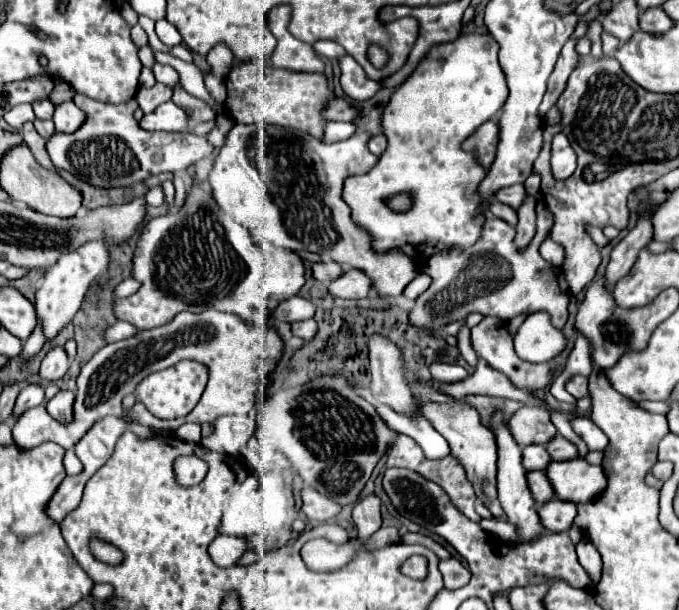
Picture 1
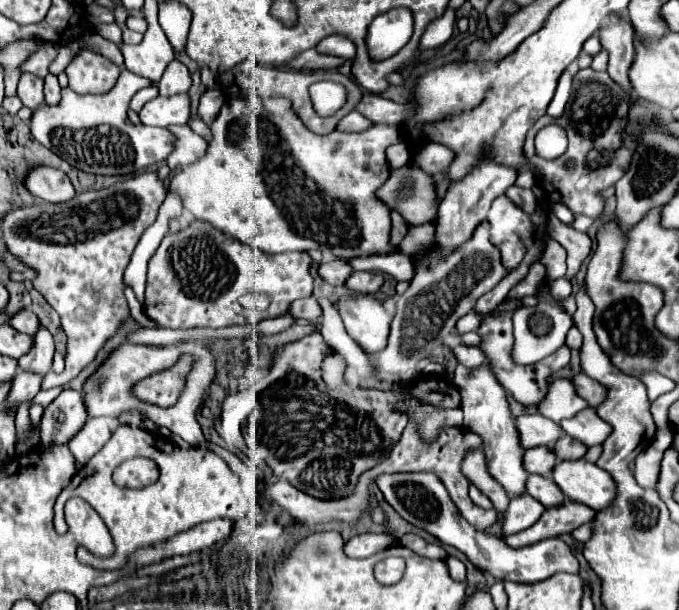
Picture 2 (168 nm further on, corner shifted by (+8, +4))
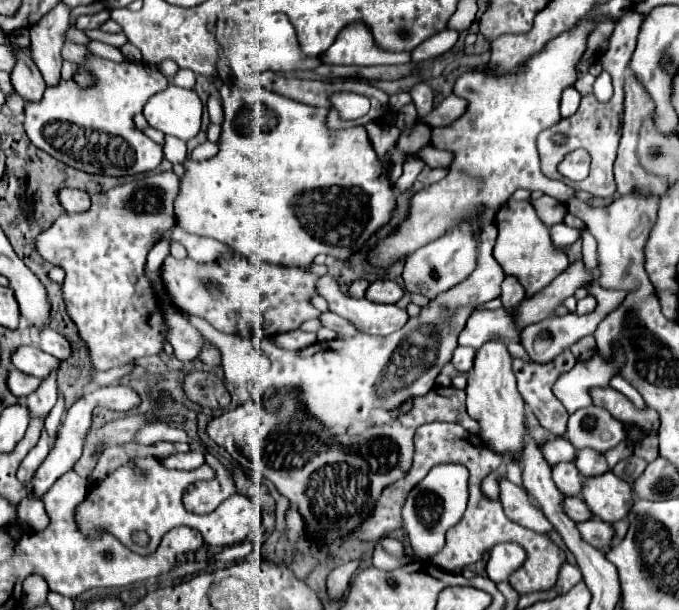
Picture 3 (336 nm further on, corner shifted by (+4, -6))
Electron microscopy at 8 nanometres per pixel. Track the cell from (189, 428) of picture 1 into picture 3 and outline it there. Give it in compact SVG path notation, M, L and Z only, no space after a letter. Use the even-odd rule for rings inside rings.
M189 450L185 454L173 454L169 458L163 458L161 464L165 468L175 468L175 470L195 470L201 464L205 464L205 454L199 450Z

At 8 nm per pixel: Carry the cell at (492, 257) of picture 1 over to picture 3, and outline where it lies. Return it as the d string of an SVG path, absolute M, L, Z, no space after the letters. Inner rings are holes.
M487 224L481 232L477 268L473 274L449 292L433 298L431 304L423 308L421 316L409 318L401 330L389 336L379 336L375 340L371 334L357 334L345 340L315 342L301 350L285 350L273 342L273 336L253 338L259 354L271 362L269 372L255 382L253 398L263 408L279 410L283 398L295 392L299 404L307 410L307 414L311 414L311 418L319 418L327 430L343 430L349 428L353 420L367 422L373 408L395 410L405 400L427 394L427 390L435 386L435 378L441 368L451 360L451 354L457 348L457 336L469 314L475 306L499 298L501 294L505 274L493 258L495 238L497 226Z

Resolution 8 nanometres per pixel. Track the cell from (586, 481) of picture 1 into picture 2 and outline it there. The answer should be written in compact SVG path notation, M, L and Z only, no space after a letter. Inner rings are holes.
M563 460L551 472L561 492L593 510L603 510L615 498L615 482L599 466L585 460Z

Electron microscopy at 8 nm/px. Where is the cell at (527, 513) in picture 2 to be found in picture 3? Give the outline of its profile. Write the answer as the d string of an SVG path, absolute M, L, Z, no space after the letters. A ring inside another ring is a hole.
M513 458L507 460L507 478L513 484L521 486L521 466L519 466L519 460L513 460Z

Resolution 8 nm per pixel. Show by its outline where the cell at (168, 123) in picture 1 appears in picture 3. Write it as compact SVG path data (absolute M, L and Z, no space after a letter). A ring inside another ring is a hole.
M169 84L145 104L143 116L147 122L167 136L191 140L201 130L203 104L195 90Z

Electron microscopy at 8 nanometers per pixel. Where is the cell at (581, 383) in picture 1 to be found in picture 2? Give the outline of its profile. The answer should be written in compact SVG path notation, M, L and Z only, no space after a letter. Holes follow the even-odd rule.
M583 372L577 374L577 376L573 376L571 382L573 382L573 386L575 386L575 392L577 392L583 400L587 400L589 406L597 406L597 404L601 404L601 400L605 398L603 386L601 386L599 382L591 380L589 376L585 376Z

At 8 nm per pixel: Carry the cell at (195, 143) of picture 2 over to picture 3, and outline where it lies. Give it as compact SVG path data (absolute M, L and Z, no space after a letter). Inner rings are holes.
M165 136L163 152L165 152L165 158L171 164L181 164L185 160L185 156L187 156L187 146L185 146L183 140L179 140L175 136Z

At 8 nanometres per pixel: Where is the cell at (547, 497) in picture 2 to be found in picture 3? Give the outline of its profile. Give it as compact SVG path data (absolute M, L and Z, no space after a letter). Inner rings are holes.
M567 496L565 498L565 512L575 522L583 522L583 520L589 520L593 516L591 510L587 508L587 504L579 496Z

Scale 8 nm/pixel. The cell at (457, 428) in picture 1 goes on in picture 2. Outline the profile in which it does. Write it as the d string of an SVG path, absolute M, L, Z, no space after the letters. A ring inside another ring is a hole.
M475 448L475 452L467 452L465 460L463 460L463 476L467 476L467 480L477 486L491 502L493 508L497 512L503 512L509 504L509 496L505 494L505 490L495 484L495 480L489 476L487 466L485 466L485 454L481 448Z

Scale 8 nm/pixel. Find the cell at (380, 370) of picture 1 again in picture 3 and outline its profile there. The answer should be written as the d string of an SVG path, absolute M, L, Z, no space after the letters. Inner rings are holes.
M329 274L317 280L317 294L327 300L331 312L347 318L365 334L387 336L399 330L409 318L407 310L401 310L395 304L375 304L367 298L357 300L343 296L337 280Z

